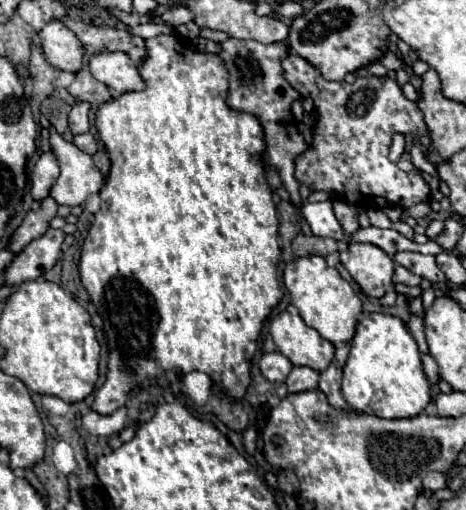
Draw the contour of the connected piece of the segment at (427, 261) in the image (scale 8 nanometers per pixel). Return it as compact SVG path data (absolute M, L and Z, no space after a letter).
M399 252L395 254L395 262L405 266L419 278L427 278L431 284L437 284L437 274L443 274L435 262L435 256L423 256L417 252Z

